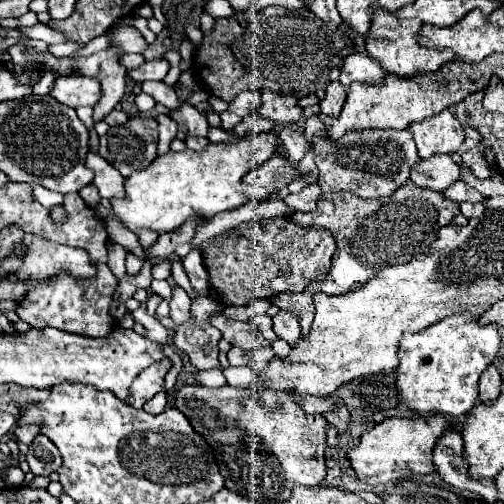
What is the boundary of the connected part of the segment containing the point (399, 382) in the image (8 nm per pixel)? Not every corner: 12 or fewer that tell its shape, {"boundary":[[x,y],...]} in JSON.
{"boundary":[[452,315],[400,339],[408,409],[466,415],[500,349]]}

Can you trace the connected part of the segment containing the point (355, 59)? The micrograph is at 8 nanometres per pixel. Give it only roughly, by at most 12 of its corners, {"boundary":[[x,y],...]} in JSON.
{"boundary":[[350,55],[340,69],[340,83],[378,87],[386,75],[374,59]]}

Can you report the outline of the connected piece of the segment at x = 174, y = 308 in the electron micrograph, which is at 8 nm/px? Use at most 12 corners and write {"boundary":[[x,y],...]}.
{"boundary":[[182,287],[170,297],[174,323],[192,321],[192,299]]}

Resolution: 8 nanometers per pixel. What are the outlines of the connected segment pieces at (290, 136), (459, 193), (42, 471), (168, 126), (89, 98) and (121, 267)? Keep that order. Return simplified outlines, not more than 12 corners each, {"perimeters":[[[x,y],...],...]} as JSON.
{"perimeters":[[[280,129],[278,143],[286,157],[300,161],[308,151],[304,133]],[[456,181],[442,195],[454,203],[482,203],[484,197],[464,181]],[[36,435],[26,461],[34,475],[50,475],[62,465],[58,447]],[[161,113],[156,117],[159,155],[170,151],[178,126]],[[80,75],[56,77],[50,95],[72,109],[94,107],[100,83]],[[107,240],[108,266],[117,279],[126,274],[126,249]]]}

